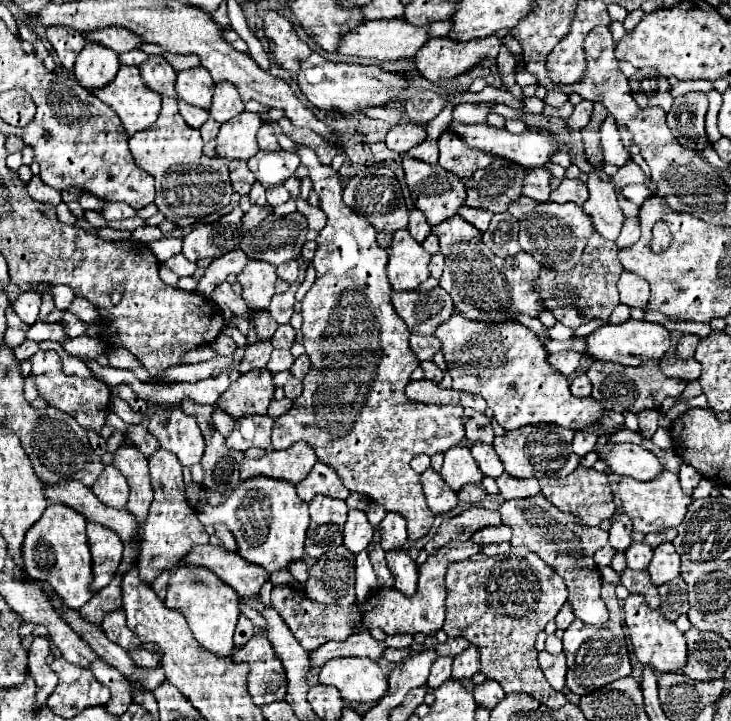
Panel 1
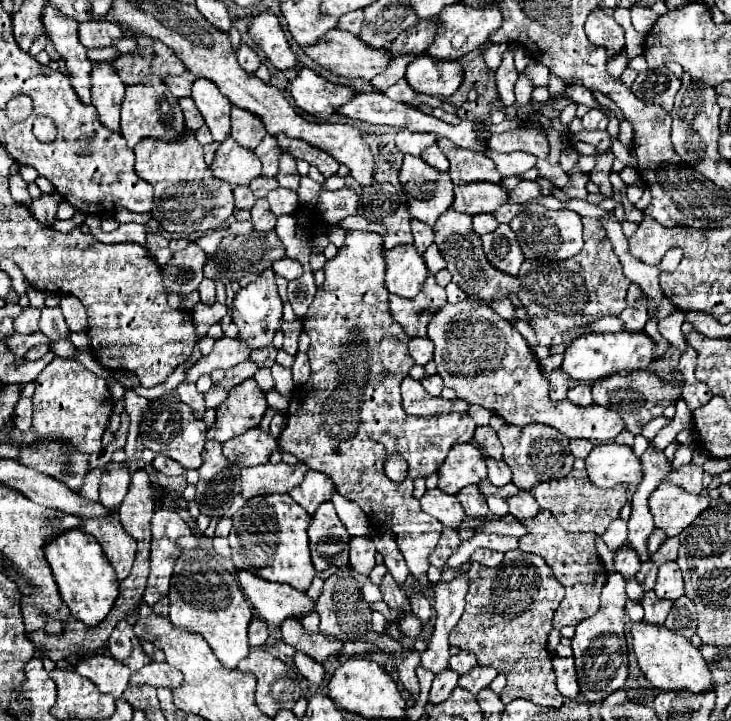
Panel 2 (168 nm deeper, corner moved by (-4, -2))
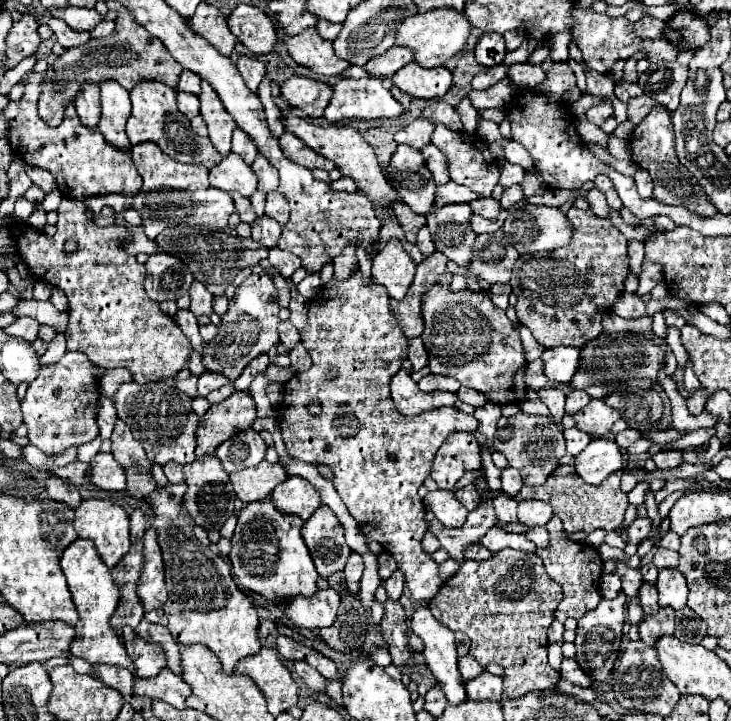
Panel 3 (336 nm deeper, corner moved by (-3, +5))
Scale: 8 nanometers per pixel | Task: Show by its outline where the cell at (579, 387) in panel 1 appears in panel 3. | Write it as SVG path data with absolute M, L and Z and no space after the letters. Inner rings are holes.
M574 389L574 391L570 391L568 393L568 397L566 397L566 413L576 413L576 411L580 411L584 405L588 405L590 403L590 395L586 393L586 391L582 391L582 389Z

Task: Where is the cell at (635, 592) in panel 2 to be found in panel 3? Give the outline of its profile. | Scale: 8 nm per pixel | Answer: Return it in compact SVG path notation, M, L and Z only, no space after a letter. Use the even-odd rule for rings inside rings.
M632 597L632 599L628 601L628 619L630 619L632 625L638 625L638 623L642 621L642 617L644 617L642 605L640 605L638 597Z

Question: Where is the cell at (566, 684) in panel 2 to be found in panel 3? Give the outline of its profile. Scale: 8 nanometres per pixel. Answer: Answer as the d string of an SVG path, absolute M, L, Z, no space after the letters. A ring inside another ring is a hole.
M564 659L560 675L562 675L562 679L566 679L572 685L578 685L578 687L590 687L592 685L590 677L580 669L580 665L576 663L576 659Z

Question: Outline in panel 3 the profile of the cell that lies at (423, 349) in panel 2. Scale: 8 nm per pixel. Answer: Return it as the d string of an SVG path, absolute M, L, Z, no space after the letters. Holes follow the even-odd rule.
M414 337L414 339L410 339L408 359L412 361L412 367L414 367L414 371L418 371L418 369L422 369L422 367L426 367L426 365L428 365L428 353L426 353L426 349L424 349L424 343L422 343L422 339L420 339L420 337Z

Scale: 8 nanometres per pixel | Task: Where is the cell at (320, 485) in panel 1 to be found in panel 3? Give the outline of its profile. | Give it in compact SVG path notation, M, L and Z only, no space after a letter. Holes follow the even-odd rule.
M292 475L284 483L276 485L272 493L272 503L282 513L296 513L302 519L308 519L320 507L320 493L304 477Z

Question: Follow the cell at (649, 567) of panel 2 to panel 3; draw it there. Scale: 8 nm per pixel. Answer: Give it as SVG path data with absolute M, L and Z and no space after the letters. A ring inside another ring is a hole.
M646 581L642 583L640 603L642 603L642 609L644 609L646 615L652 615L652 613L656 613L660 609L660 605L658 605L658 591L656 591L654 585L650 585Z

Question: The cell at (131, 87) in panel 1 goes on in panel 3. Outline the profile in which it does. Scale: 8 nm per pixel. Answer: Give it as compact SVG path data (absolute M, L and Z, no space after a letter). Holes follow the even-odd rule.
M142 81L130 91L130 99L132 99L132 113L130 113L130 119L126 123L126 133L128 133L128 139L132 145L152 141L164 153L174 157L176 161L180 161L180 163L202 163L208 169L212 169L214 165L220 163L222 155L214 149L212 141L208 137L204 139L204 137L192 133L190 121L178 111L176 89L170 89L168 85L162 85L158 81ZM204 141L206 141L206 151L202 151Z

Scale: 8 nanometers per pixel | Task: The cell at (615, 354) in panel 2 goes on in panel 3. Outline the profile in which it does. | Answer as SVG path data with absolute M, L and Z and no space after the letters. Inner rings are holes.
M570 345L546 349L542 353L542 361L548 379L556 383L570 383L570 377L574 377L574 369L578 369L580 351L582 351L580 347L570 347Z

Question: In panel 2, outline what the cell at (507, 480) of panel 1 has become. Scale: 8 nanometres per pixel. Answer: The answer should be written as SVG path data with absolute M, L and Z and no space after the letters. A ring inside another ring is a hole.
M521 490L517 496L507 498L507 504L509 504L511 514L513 514L517 520L529 520L529 518L535 518L535 516L541 512L539 504L535 504L531 492L527 492L527 490Z

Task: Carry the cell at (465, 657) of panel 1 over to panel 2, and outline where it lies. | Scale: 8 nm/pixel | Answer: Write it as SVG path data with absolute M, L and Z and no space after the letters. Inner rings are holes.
M475 666L469 674L459 678L459 686L477 696L481 690L489 688L489 684L493 682L495 676L497 676L495 668L479 668L479 666Z

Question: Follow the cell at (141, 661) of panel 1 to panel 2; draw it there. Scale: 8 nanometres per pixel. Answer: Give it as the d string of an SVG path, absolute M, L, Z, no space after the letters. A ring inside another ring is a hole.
M151 662L147 668L141 668L139 672L131 674L133 686L153 686L153 688L169 688L175 690L183 686L183 674L175 672L167 662Z

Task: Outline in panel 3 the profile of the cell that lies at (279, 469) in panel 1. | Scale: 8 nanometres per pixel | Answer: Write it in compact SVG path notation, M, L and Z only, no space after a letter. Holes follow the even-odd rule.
M262 461L258 467L248 467L238 473L230 473L230 483L234 485L236 497L244 503L266 499L274 487L286 481L286 469L282 463Z

